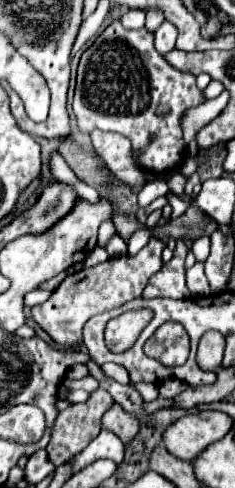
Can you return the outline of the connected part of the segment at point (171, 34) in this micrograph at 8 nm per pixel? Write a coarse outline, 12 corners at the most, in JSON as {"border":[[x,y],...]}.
{"border":[[164,21],[154,33],[154,47],[158,53],[174,49],[178,29]]}

